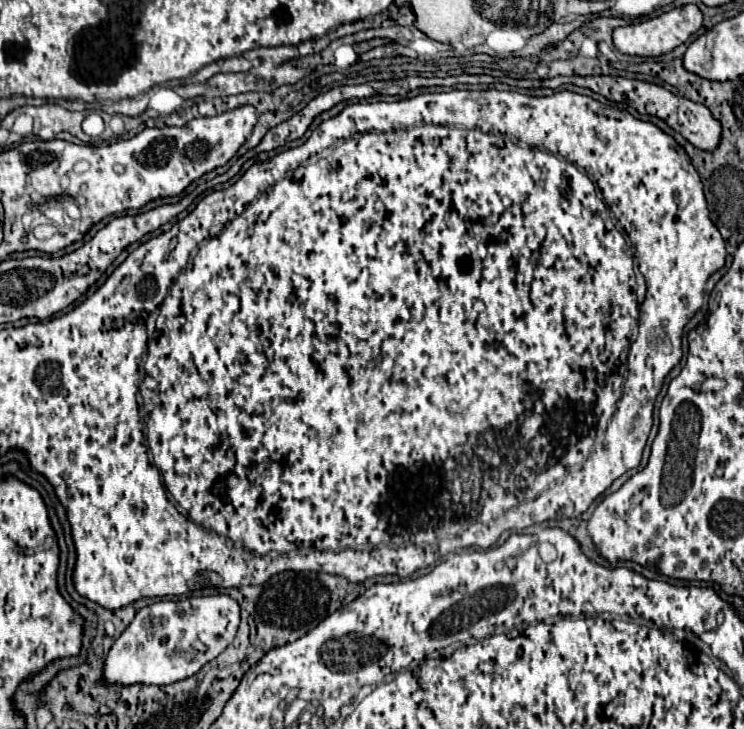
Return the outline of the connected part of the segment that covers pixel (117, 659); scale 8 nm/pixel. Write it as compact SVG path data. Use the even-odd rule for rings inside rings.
M229 595L189 597L185 601L157 601L143 607L111 645L101 683L169 685L195 675L215 659L235 637L239 605Z

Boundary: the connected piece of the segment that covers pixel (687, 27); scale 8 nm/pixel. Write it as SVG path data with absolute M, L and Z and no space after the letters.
M683 5L683 7L677 7L669 13L663 13L659 17L653 17L653 19L647 19L647 21L641 21L641 23L617 27L613 31L613 45L625 55L659 57L663 53L673 51L681 43L685 43L701 27L701 21L703 21L703 13L695 5Z

